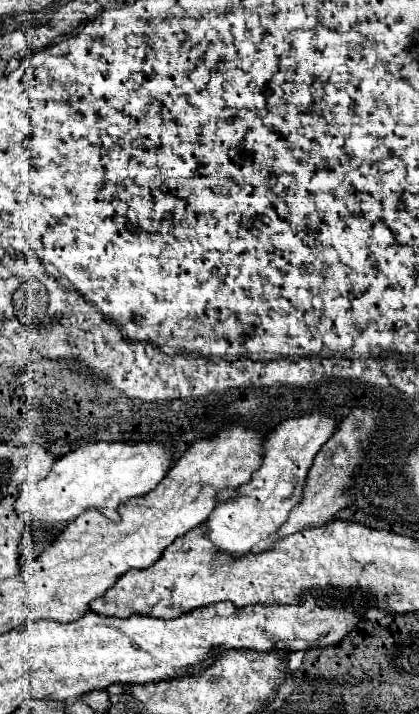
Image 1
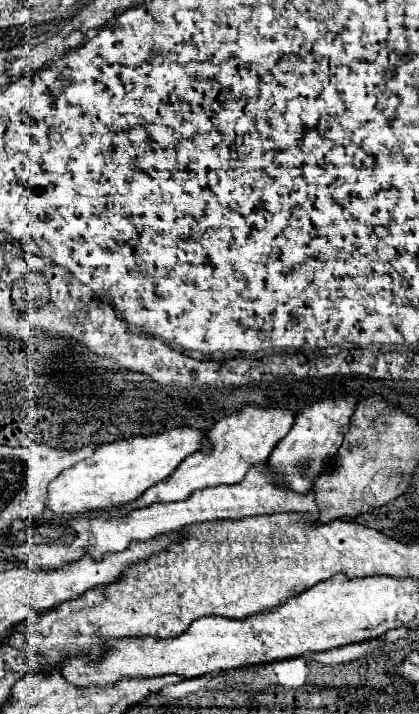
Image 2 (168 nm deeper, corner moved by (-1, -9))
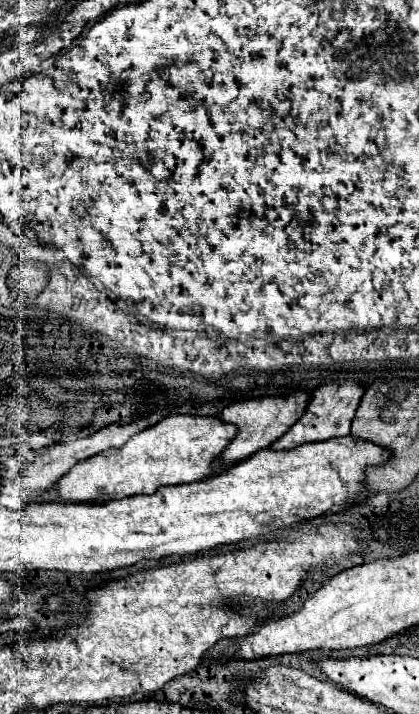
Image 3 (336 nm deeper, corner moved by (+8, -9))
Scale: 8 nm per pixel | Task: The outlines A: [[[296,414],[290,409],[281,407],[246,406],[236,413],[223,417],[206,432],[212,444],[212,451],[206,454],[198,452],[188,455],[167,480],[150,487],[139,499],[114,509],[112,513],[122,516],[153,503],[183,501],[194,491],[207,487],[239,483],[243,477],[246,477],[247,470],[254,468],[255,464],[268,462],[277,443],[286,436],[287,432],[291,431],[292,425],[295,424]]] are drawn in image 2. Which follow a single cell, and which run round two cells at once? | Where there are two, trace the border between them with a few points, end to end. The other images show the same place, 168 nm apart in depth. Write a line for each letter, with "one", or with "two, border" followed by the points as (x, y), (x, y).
A: one

